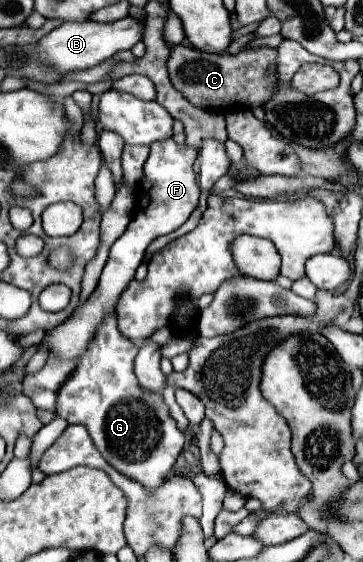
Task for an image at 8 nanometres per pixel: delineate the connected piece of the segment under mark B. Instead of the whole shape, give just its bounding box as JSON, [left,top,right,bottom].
[27,17,145,71]

